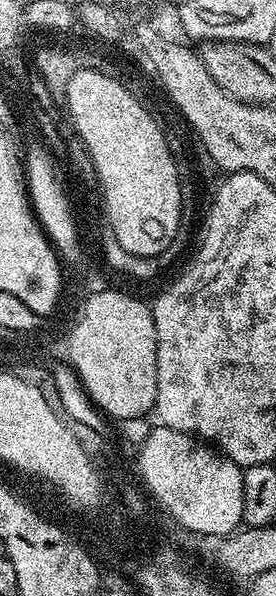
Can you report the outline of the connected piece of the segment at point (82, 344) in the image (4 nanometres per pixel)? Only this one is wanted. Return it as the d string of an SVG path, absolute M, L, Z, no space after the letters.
M121 290L120 294L106 294L98 295L97 298L91 299L90 305L85 309L86 315L82 320L81 327L78 327L77 334L74 334L73 340L73 354L74 361L71 364L74 371L77 372L78 377L82 380L82 383L88 383L89 388L86 391L87 394L94 392L97 396L94 406L102 413L105 413L109 418L114 418L115 421L121 421L123 419L131 419L132 417L138 417L138 413L143 411L144 414L149 416L154 411L154 398L156 397L156 381L158 380L158 374L156 373L156 345L158 344L158 338L156 337L156 329L154 328L154 312L149 306L146 307L137 299L136 296L130 295L125 290Z

